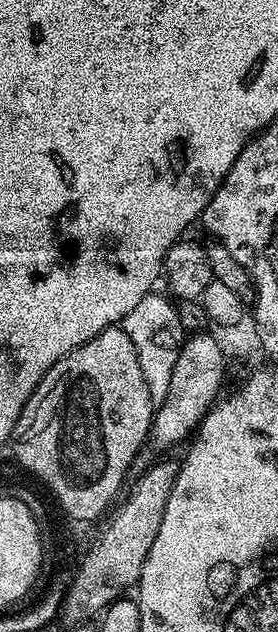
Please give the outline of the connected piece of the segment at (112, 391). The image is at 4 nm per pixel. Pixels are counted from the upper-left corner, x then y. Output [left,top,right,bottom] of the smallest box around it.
[17,325,156,518]

